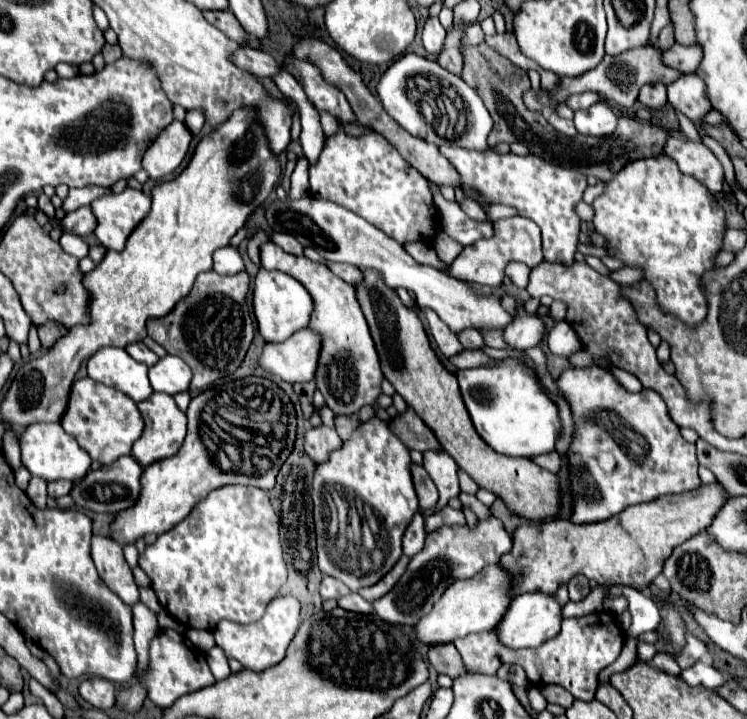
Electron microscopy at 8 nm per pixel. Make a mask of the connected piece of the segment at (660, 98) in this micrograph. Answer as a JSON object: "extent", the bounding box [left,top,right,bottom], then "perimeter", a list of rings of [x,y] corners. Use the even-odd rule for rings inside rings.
{"extent":[638,83,666,111],"perimeter":[[[650,83],[650,85],[644,85],[640,89],[640,97],[638,101],[650,109],[650,111],[656,111],[656,109],[662,109],[666,105],[666,85],[662,83]]]}

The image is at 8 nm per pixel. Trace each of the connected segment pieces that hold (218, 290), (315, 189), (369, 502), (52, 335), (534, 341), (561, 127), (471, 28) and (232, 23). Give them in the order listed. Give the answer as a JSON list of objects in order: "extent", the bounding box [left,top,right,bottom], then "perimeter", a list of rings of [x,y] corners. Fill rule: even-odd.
[{"extent":[146,271,254,391],"perimeter":[[[214,271],[200,273],[188,297],[184,297],[166,317],[146,323],[148,337],[162,345],[168,355],[178,355],[190,365],[194,373],[190,391],[200,391],[240,367],[254,337],[250,307],[246,303],[248,291],[250,277],[246,271],[232,277]]]},{"extent":[310,123,436,243],"perimeter":[[[340,123],[340,131],[326,139],[318,163],[310,167],[310,195],[318,199],[322,197],[324,201],[334,201],[344,209],[358,213],[358,217],[370,221],[374,227],[382,229],[400,243],[432,239],[436,235],[436,209],[432,203],[432,193],[428,191],[428,181],[402,159],[394,145],[374,131],[366,131],[360,137],[350,137],[344,133],[344,125]]]},{"extent":[314,417,418,591],"perimeter":[[[372,417],[370,421],[362,423],[342,445],[342,449],[330,453],[330,459],[322,465],[316,465],[314,473],[314,523],[316,523],[316,537],[318,537],[318,567],[322,573],[340,579],[350,587],[350,591],[358,591],[362,587],[370,587],[378,583],[400,559],[402,555],[402,535],[412,521],[414,513],[418,511],[418,497],[414,493],[412,475],[410,475],[410,455],[408,447],[390,431],[388,423]],[[330,485],[342,485],[346,491],[352,491],[362,503],[370,509],[370,533],[374,535],[374,545],[366,559],[358,561],[356,573],[344,571],[334,565],[326,553],[326,521],[324,521],[324,507],[322,497],[324,489]]]},{"extent":[38,321,68,351],"perimeter":[[[48,321],[46,325],[42,325],[42,329],[38,329],[38,337],[40,337],[40,343],[42,343],[42,349],[48,351],[58,339],[62,339],[62,335],[66,335],[68,329],[54,323],[54,321]]]},{"extent":[504,299,544,351],"perimeter":[[[520,299],[518,301],[518,315],[514,317],[514,321],[506,327],[504,331],[504,341],[510,349],[518,349],[518,351],[526,351],[530,347],[536,347],[542,341],[544,335],[544,323],[538,319],[538,315],[528,317],[524,311],[524,303]]]},{"extent":[548,112,577,137],"perimeter":[[[554,112],[548,119],[548,122],[563,135],[568,137],[574,137],[577,134],[576,128],[572,120],[559,118],[556,112]]]},{"extent":[462,23,484,45],"perimeter":[[[472,23],[462,31],[462,43],[466,45],[478,45],[484,41],[484,33],[480,29],[480,23]]]},{"extent":[204,9,248,45],"perimeter":[[[228,9],[226,11],[204,11],[204,17],[206,17],[206,21],[210,25],[214,25],[216,29],[220,29],[232,41],[238,41],[242,45],[246,43],[246,39],[248,39],[246,31],[242,29],[242,25],[238,25],[238,19]]]}]

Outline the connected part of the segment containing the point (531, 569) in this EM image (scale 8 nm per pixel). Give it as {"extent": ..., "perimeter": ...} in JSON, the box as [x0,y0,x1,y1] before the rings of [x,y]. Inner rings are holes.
{"extent":[500,483,726,593],"perimeter":[[[712,483],[680,495],[666,495],[652,503],[629,506],[602,523],[574,525],[568,519],[556,519],[522,525],[514,531],[512,549],[500,559],[500,565],[508,571],[522,571],[518,583],[526,591],[556,593],[560,583],[584,573],[598,585],[628,585],[646,593],[674,547],[710,527],[726,497],[726,489],[720,483]]]}

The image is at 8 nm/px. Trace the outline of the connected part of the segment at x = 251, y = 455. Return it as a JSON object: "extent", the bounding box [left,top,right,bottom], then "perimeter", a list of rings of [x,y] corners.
{"extent":[112,377,296,545],"perimeter":[[[244,377],[238,381],[228,381],[222,385],[212,385],[200,395],[196,395],[188,405],[188,435],[180,451],[168,459],[160,459],[144,469],[142,475],[142,495],[134,507],[116,515],[112,523],[112,539],[120,545],[134,543],[146,533],[166,533],[178,521],[188,517],[198,501],[202,501],[210,491],[224,485],[252,485],[264,491],[274,489],[276,475],[296,441],[296,411],[290,397],[270,379],[264,377]]]}

